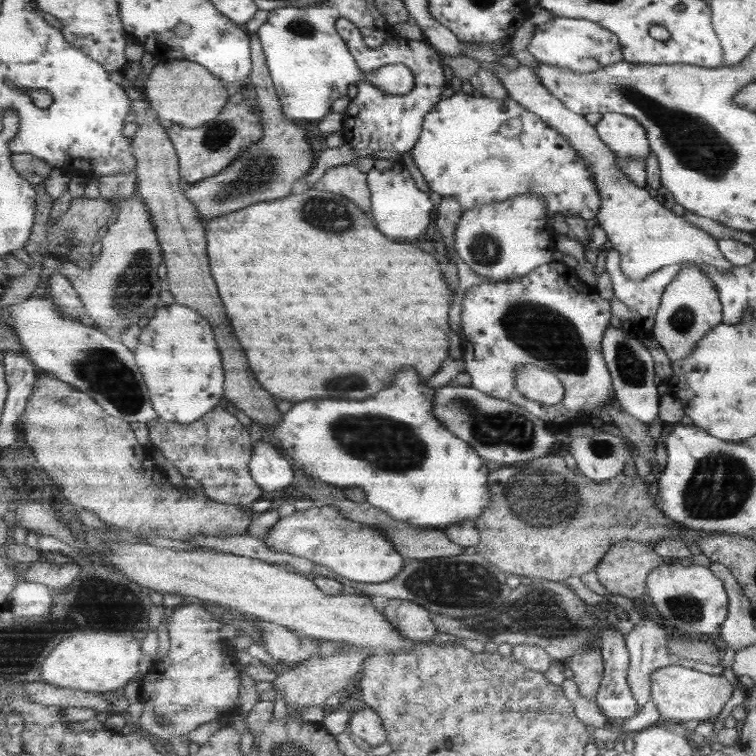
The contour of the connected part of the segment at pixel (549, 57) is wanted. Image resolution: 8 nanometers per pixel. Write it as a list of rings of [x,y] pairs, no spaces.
[[[555,17],[543,25],[538,25],[528,50],[538,61],[566,67],[578,73],[591,73],[623,60],[618,35],[599,23],[581,18]]]

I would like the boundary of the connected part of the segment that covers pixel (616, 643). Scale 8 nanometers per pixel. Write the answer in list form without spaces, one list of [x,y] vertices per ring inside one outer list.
[[[602,620],[597,622],[601,626],[600,646],[606,667],[594,701],[608,720],[629,719],[638,712],[636,700],[627,685],[629,653],[622,634],[604,629]]]

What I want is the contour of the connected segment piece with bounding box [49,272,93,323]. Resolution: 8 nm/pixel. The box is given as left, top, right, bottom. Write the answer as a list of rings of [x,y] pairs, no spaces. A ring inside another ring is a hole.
[[[52,273],[50,277],[50,292],[56,299],[56,303],[60,305],[60,311],[64,311],[66,315],[70,317],[76,317],[80,321],[93,323],[86,314],[86,308],[84,308],[84,302],[78,294],[74,284],[70,280],[69,276],[64,273]]]

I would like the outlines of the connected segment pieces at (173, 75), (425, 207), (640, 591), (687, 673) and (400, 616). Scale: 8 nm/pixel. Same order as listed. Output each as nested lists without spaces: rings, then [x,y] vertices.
[[[166,58],[142,83],[147,89],[147,98],[153,111],[160,114],[160,118],[191,128],[201,128],[215,121],[230,102],[230,92],[225,81],[207,66],[192,60]]]
[[[398,162],[390,170],[371,170],[368,173],[370,189],[373,197],[373,214],[376,226],[388,234],[388,238],[396,238],[398,242],[412,242],[420,240],[430,228],[430,224],[437,214],[438,206],[434,205],[428,192],[422,192],[416,185],[416,180],[408,166]]]
[[[622,541],[612,545],[606,556],[599,562],[595,569],[597,578],[613,595],[626,596],[626,598],[639,598],[647,591],[647,576],[651,570],[664,563],[663,557],[656,554],[652,545],[642,542]]]
[[[679,664],[664,666],[650,674],[651,700],[660,718],[680,722],[714,720],[733,693],[731,683],[723,676],[712,676]]]
[[[391,599],[385,614],[411,640],[433,640],[439,632],[434,624],[434,613],[417,602]]]

